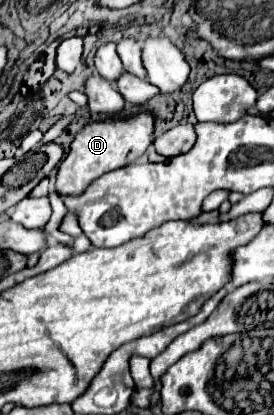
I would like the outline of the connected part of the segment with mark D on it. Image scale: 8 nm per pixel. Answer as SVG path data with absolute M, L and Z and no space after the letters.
M146 110L132 114L128 118L108 118L108 120L86 124L74 136L70 144L70 152L58 168L58 180L56 180L58 194L78 196L98 176L136 162L146 152L146 148L154 142L154 120L156 120L154 114Z

